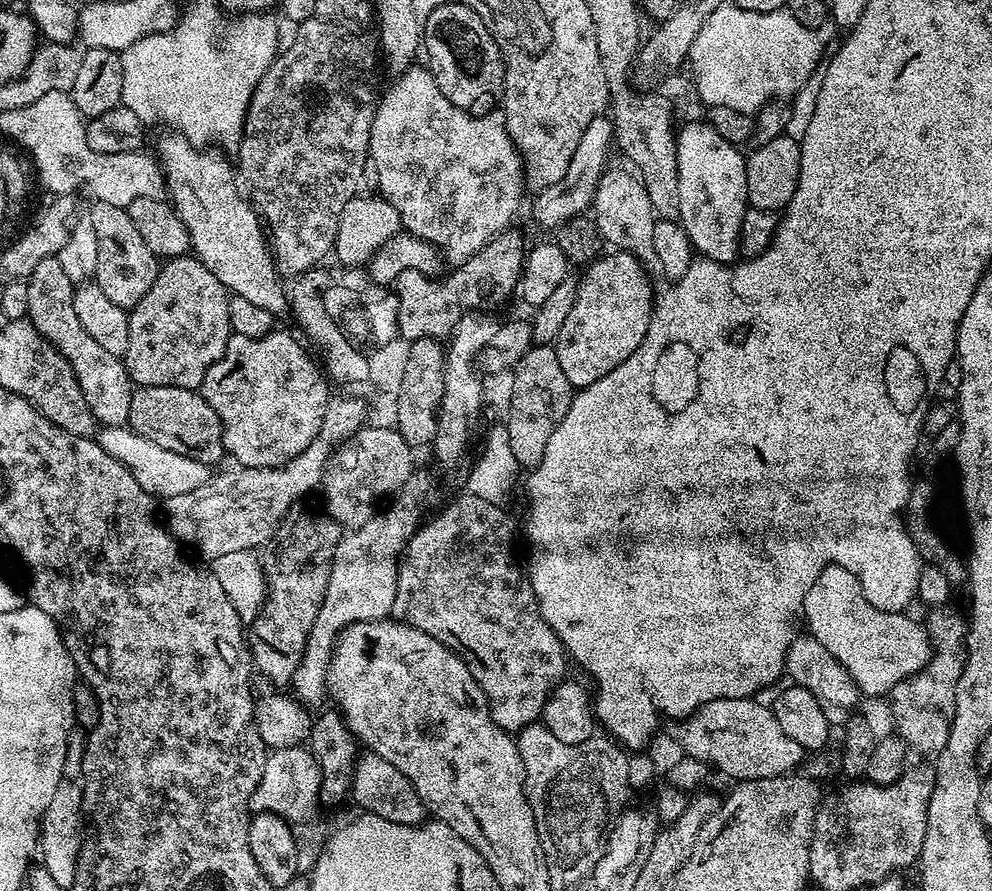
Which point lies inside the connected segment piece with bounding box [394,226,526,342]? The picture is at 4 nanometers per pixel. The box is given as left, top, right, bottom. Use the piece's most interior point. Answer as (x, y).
(428, 307)

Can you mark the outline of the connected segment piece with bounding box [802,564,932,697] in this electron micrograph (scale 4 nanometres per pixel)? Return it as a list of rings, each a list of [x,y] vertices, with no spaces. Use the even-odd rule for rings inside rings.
[[[837,564],[824,565],[814,578],[814,586],[806,590],[802,616],[808,619],[810,635],[846,666],[865,697],[887,697],[898,682],[925,668],[932,656],[928,629],[921,621],[911,620],[904,612],[878,610],[866,598],[858,578]]]

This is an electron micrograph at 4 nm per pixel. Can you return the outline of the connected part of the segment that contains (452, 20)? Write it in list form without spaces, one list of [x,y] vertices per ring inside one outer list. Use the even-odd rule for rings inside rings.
[[[462,2],[440,4],[422,20],[422,52],[428,55],[426,67],[438,90],[464,112],[486,116],[504,98],[504,55],[488,32],[488,28]]]

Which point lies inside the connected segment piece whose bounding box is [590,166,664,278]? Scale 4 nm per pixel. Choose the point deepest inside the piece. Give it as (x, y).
(621, 207)

